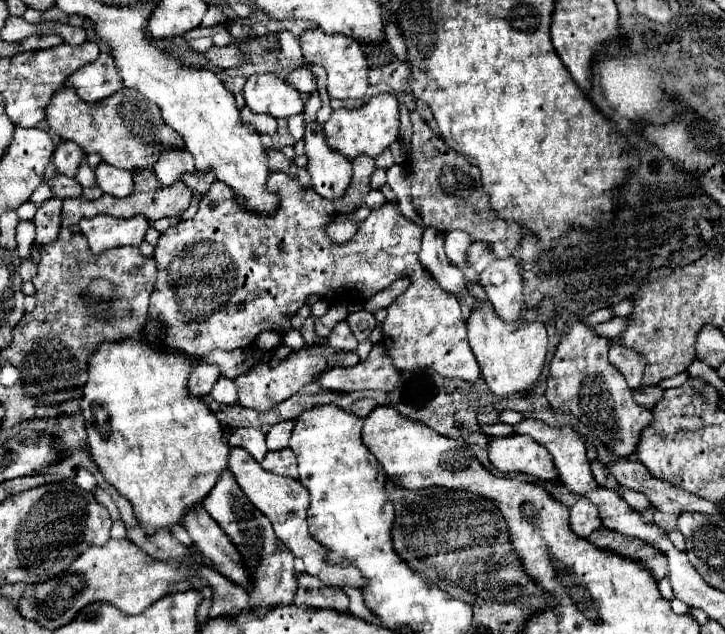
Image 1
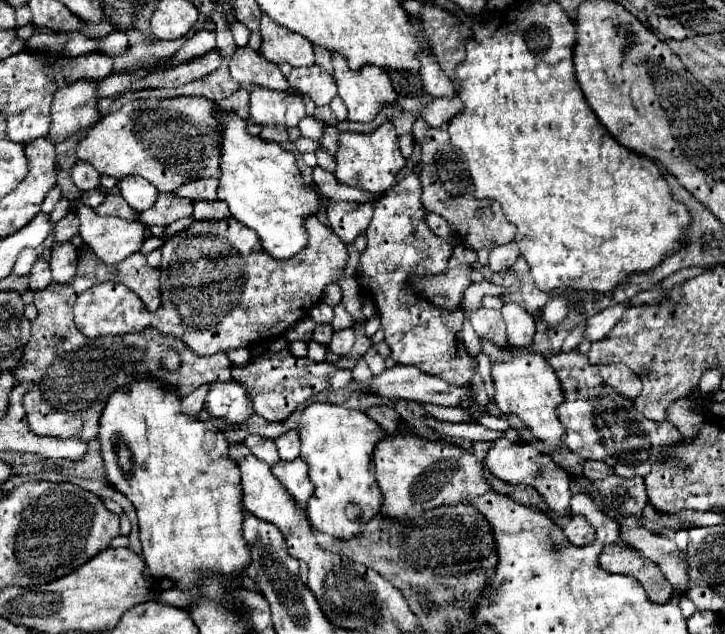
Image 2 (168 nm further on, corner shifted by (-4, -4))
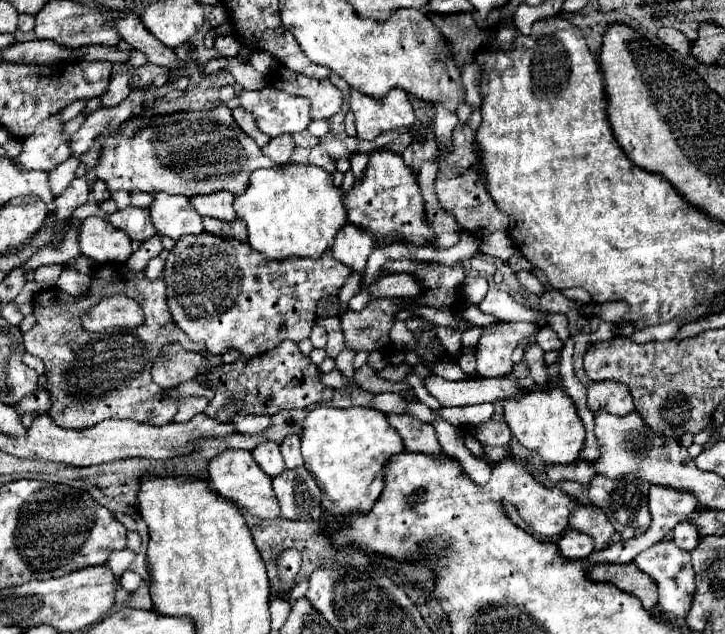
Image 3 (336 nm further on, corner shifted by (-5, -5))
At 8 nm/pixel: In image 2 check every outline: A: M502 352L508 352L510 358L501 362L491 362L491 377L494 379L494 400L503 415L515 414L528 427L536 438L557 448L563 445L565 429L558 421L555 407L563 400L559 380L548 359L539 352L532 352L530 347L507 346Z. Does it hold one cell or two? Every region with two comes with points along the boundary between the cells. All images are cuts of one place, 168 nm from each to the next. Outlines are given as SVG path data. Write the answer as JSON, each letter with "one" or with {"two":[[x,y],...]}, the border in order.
{"A":"one"}

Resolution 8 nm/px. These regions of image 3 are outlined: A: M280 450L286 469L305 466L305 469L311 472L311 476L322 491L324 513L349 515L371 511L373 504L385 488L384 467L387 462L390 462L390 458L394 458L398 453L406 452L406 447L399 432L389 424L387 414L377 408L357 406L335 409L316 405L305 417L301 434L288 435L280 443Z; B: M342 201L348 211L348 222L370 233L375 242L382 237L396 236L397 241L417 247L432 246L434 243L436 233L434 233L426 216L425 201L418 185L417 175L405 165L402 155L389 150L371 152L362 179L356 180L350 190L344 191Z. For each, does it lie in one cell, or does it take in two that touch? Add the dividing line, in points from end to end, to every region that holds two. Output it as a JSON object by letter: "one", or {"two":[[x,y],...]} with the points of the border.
{"A":{"two":[[300,434],[300,448],[304,465]]},"B":"one"}

